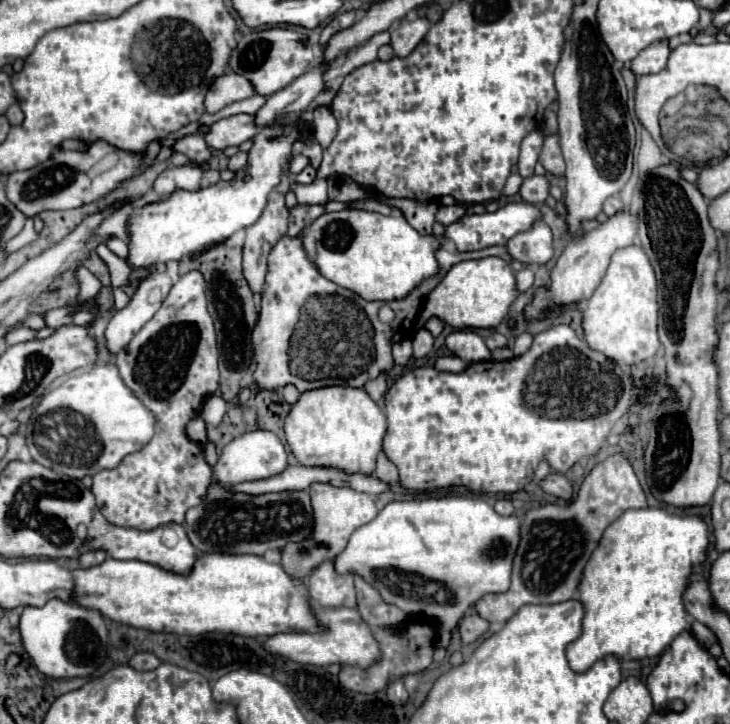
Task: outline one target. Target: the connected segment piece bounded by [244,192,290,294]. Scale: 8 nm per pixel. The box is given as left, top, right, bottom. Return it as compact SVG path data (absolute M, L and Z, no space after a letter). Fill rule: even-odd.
M272 192L268 204L256 224L246 228L244 244L244 278L254 294L262 292L266 276L266 258L270 248L288 230L288 208L284 204L284 194Z

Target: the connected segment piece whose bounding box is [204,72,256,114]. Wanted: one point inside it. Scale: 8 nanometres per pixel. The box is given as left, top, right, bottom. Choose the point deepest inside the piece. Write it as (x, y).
(229, 88)

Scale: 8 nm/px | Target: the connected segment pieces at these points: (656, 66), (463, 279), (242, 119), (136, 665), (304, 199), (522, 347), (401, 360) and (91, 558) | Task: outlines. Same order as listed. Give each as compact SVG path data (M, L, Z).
M662 40L662 42L656 42L648 48L644 48L630 64L630 70L636 74L636 76L646 76L646 74L656 74L660 72L664 66L666 66L666 60L668 60L668 40Z
M498 256L482 260L466 260L452 266L444 276L444 280L428 294L420 318L428 320L432 316L438 316L456 330L496 328L508 316L508 310L516 298L518 298L516 276L506 260Z
M236 114L222 118L210 126L204 140L214 150L224 150L228 146L240 146L246 140L252 140L258 132L252 114Z
M136 652L132 658L130 658L130 666L134 670L150 670L150 668L156 668L160 664L160 660L150 654L150 652Z
M314 180L312 184L292 184L290 190L296 194L300 204L326 204L326 180Z
M528 332L520 334L514 342L514 356L522 356L530 348L530 344L532 344L532 334L528 334Z
M404 340L404 342L394 344L392 356L394 356L394 362L396 362L396 364L400 364L400 366L408 364L408 360L412 358L412 342L410 342L410 340Z
M90 550L90 552L84 552L82 556L80 556L80 566L82 568L90 568L90 566L96 566L96 564L100 564L100 562L104 562L106 560L106 552L102 552L102 550Z

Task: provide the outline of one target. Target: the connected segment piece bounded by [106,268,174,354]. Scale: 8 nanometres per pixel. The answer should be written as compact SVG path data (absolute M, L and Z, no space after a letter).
M164 268L150 270L150 274L140 280L128 306L118 310L106 328L106 346L110 352L120 352L132 340L132 336L158 312L172 286L174 282Z

